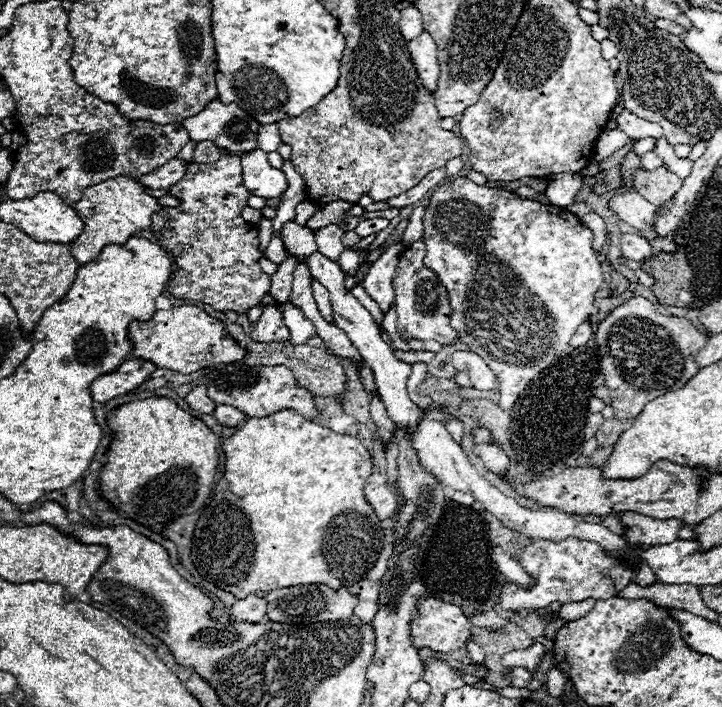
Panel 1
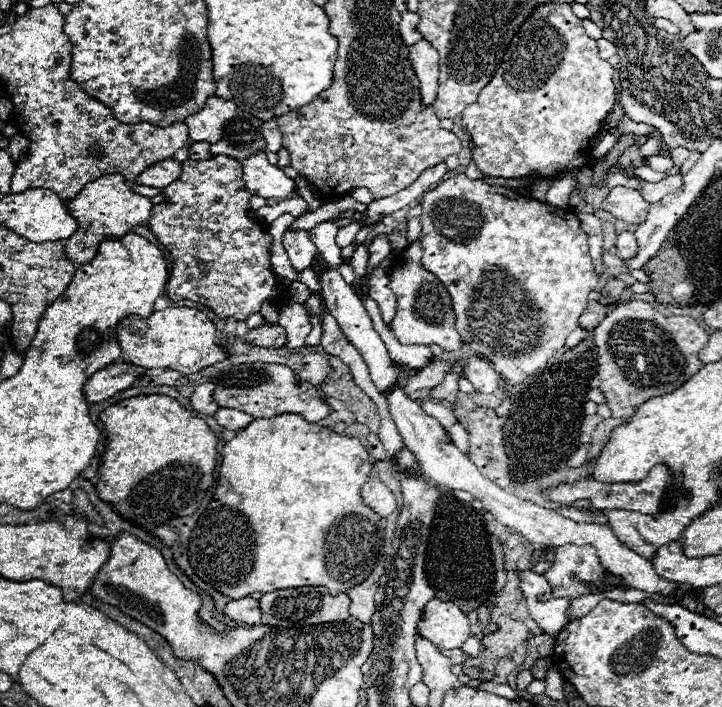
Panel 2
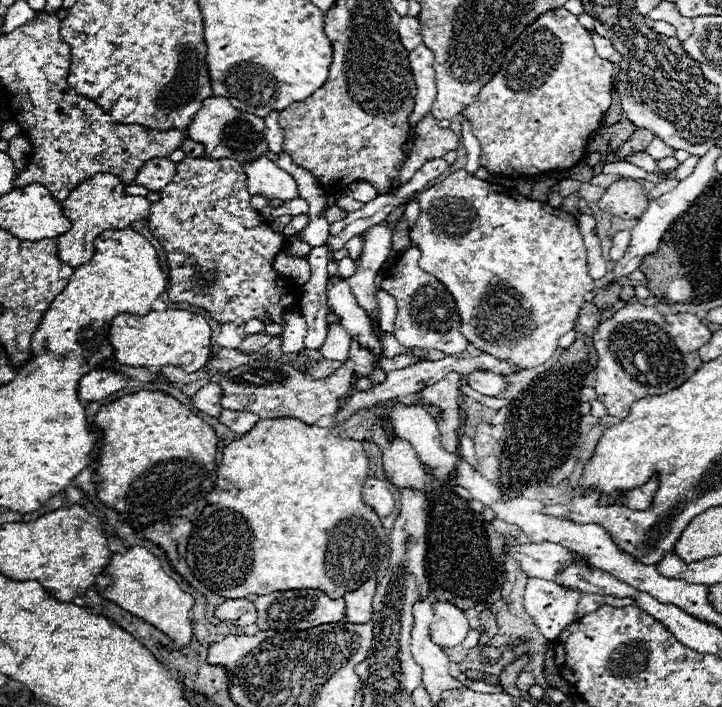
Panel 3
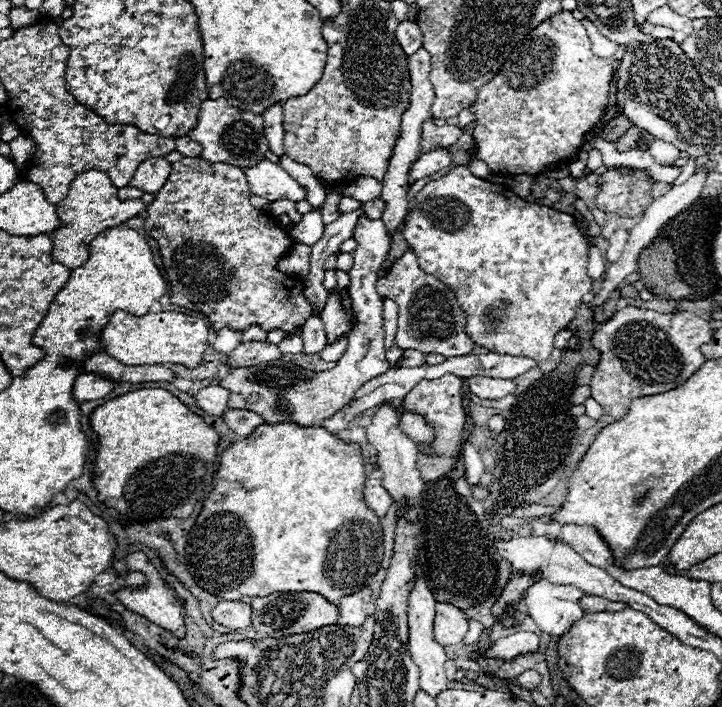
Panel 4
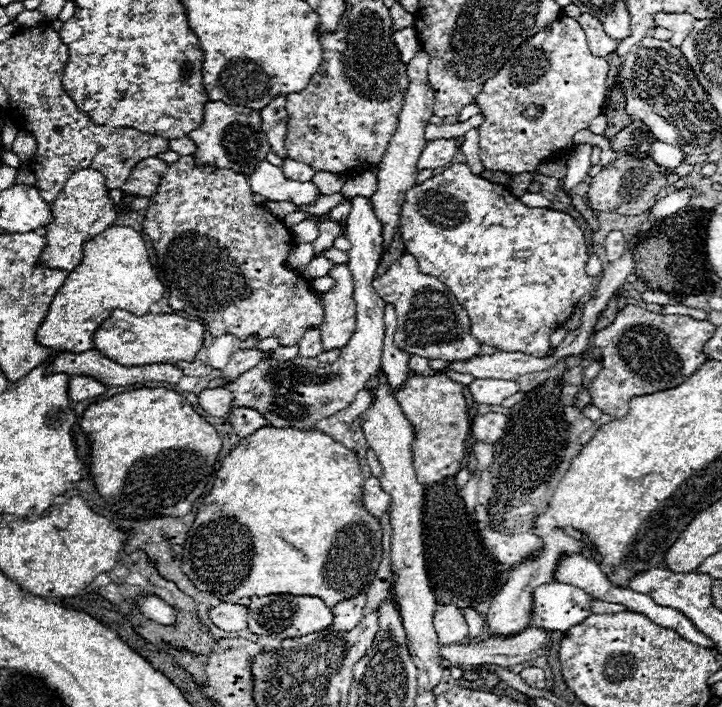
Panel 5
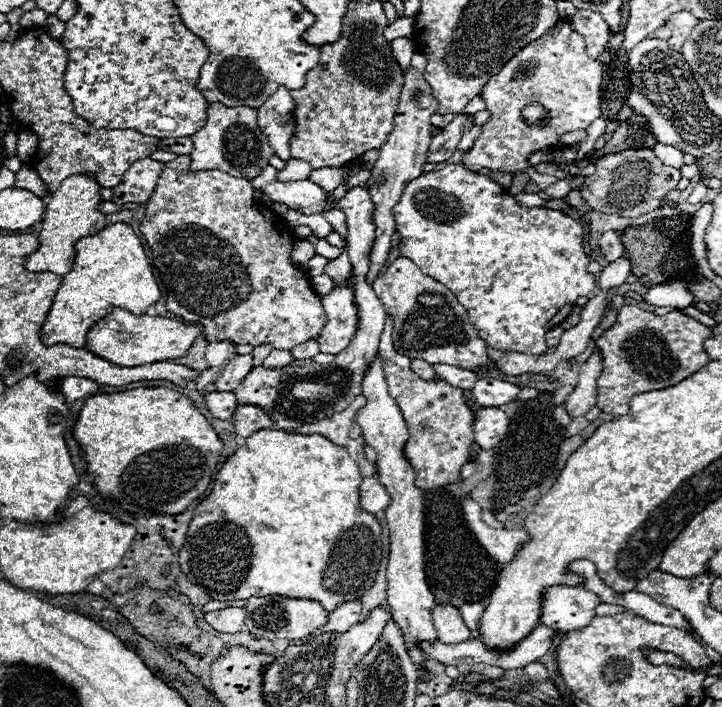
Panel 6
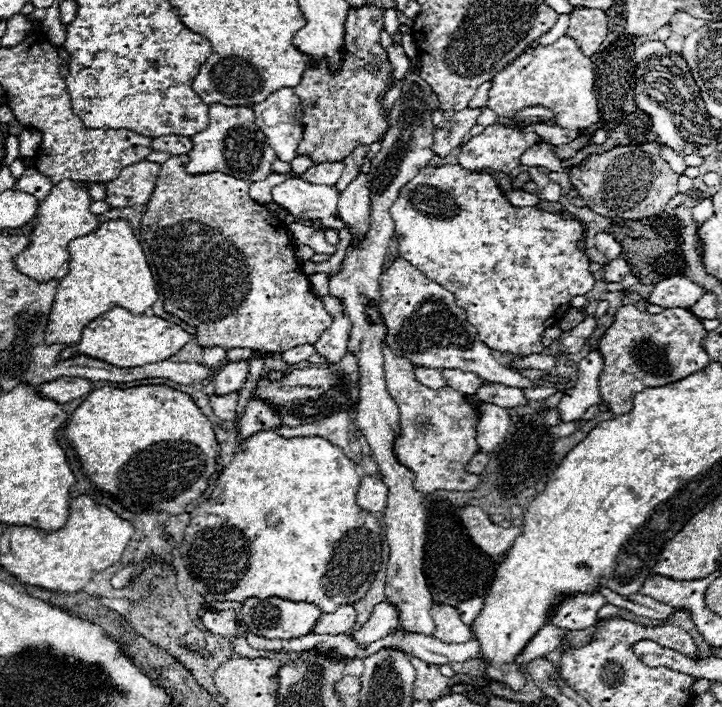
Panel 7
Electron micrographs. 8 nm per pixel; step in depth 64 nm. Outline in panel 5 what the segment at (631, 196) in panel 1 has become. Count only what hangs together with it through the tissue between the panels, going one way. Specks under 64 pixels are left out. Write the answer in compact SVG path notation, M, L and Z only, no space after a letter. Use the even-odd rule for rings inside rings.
M650 154L646 158L632 158L632 156L616 158L610 164L602 166L602 170L592 178L590 190L588 190L588 206L592 210L600 210L600 212L638 216L638 214L648 212L656 204L656 194L662 188L674 186L674 182L678 178L680 176L674 174L670 168L666 170L666 168L658 166Z

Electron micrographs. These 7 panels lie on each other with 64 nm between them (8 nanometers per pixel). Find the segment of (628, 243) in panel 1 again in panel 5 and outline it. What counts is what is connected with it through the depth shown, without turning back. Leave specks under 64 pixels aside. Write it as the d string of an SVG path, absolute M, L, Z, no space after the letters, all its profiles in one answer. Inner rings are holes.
M620 230L610 232L606 236L606 240L604 240L604 248L606 248L606 258L610 262L618 260L626 252L626 238L624 238L624 234Z

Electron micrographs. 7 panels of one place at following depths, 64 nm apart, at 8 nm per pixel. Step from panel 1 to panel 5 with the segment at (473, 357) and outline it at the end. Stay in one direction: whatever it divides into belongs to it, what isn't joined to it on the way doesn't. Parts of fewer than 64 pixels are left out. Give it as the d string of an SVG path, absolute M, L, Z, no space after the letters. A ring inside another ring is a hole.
M476 378L470 384L470 392L474 396L474 402L478 404L492 404L498 406L512 394L516 394L520 388L514 380L496 380L496 378Z

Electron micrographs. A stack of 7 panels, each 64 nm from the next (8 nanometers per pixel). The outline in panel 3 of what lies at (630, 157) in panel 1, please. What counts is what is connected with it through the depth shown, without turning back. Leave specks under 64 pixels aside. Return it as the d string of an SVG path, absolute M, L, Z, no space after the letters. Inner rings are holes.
M636 128L634 134L616 150L620 156L626 156L626 154L632 154L632 152L640 152L644 150L650 142L654 140L654 134L650 130L642 130L642 128Z

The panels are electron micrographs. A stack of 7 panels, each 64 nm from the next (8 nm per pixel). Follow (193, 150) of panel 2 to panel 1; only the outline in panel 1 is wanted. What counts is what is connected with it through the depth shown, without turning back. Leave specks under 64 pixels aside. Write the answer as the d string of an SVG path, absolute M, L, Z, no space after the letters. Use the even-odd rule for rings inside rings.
M204 140L202 144L196 144L196 150L194 150L194 156L192 156L192 160L194 162L202 162L202 164L208 164L208 162L214 162L214 160L218 160L218 158L222 158L224 156L224 152L222 150L218 150L218 148L214 148L214 142L210 142L210 140Z

